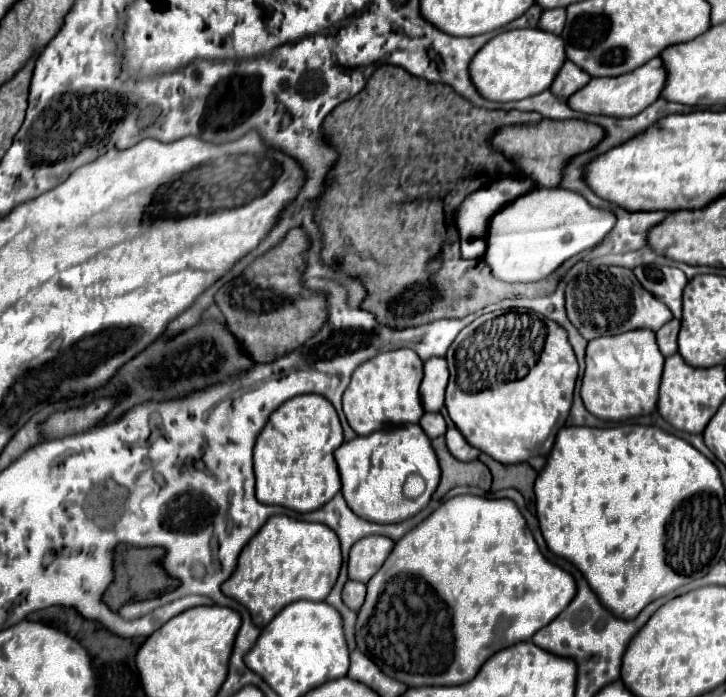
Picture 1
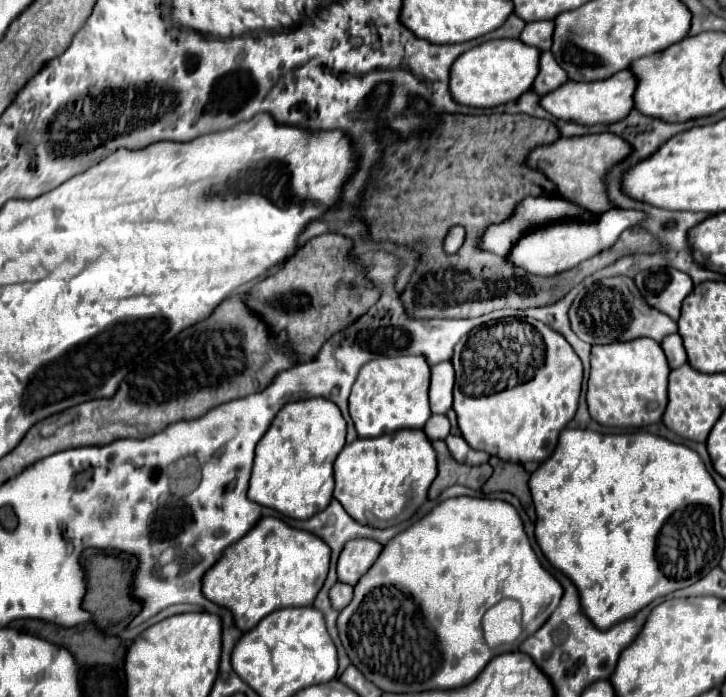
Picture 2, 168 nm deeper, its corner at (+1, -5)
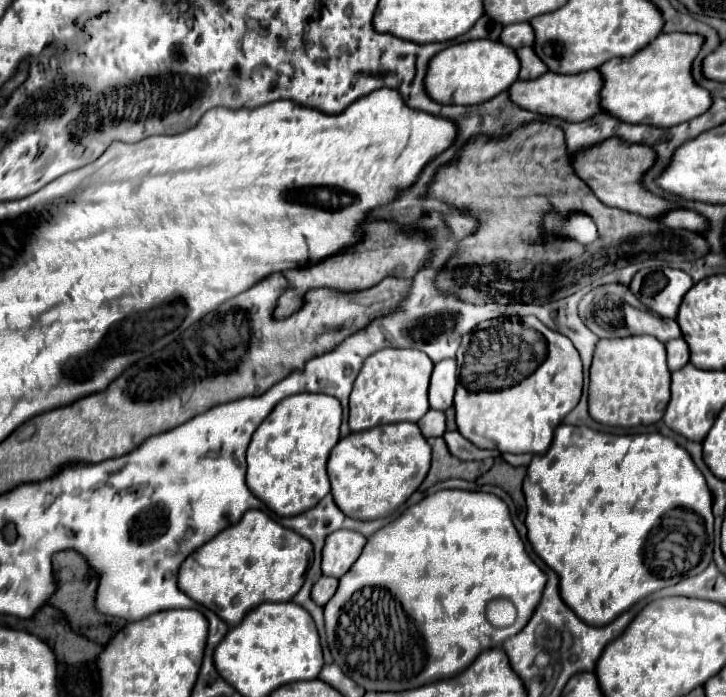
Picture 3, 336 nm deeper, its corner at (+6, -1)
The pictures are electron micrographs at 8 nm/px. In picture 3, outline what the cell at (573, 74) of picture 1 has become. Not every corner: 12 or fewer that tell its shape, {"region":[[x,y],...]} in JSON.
{"region":[[532,47],[516,49],[520,79],[548,71]]}

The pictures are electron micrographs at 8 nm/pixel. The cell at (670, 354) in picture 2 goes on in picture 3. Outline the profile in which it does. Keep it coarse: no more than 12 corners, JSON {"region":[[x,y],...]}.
{"region":[[682,337],[666,343],[668,367],[678,371],[690,361],[688,343]]}

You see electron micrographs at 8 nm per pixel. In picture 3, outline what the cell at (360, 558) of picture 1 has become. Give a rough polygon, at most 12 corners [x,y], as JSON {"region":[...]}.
{"region":[[334,531],[322,549],[322,573],[340,579],[366,539]]}

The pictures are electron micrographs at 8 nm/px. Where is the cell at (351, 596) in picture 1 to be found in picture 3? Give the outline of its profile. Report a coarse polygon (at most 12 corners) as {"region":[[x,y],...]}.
{"region":[[320,577],[310,591],[316,605],[326,605],[338,579]]}

